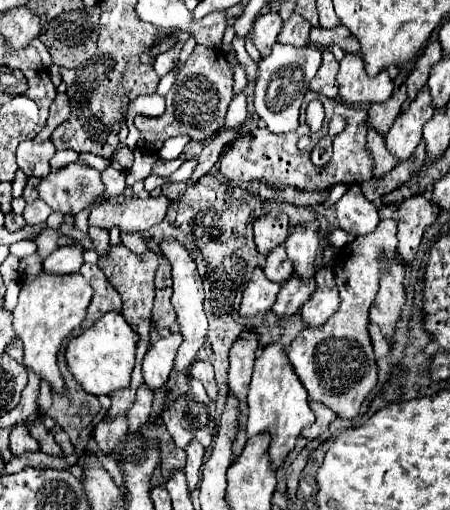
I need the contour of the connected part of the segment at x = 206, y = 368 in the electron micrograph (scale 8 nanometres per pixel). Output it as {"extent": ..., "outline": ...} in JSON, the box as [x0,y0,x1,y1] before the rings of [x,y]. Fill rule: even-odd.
{"extent":[189,361,217,399],"outline":[[[195,361],[189,369],[189,373],[199,379],[211,399],[217,397],[217,383],[213,383],[213,365],[209,361]]]}

